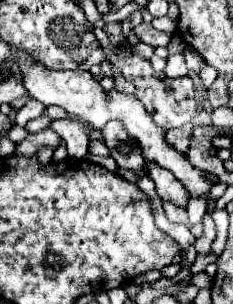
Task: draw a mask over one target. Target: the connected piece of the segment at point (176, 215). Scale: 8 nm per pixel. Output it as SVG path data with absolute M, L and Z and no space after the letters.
M163 202L163 210L165 210L165 214L167 214L167 218L169 218L171 222L179 222L179 224L187 224L187 226L191 226L185 208L177 208L177 206L171 204L171 202Z

